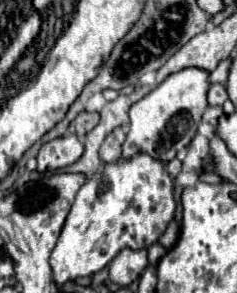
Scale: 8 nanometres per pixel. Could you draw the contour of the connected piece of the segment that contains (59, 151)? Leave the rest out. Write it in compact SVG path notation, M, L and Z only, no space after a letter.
M74 134L54 138L46 142L36 156L38 172L54 172L68 164L74 164L82 156L82 152L84 144Z

